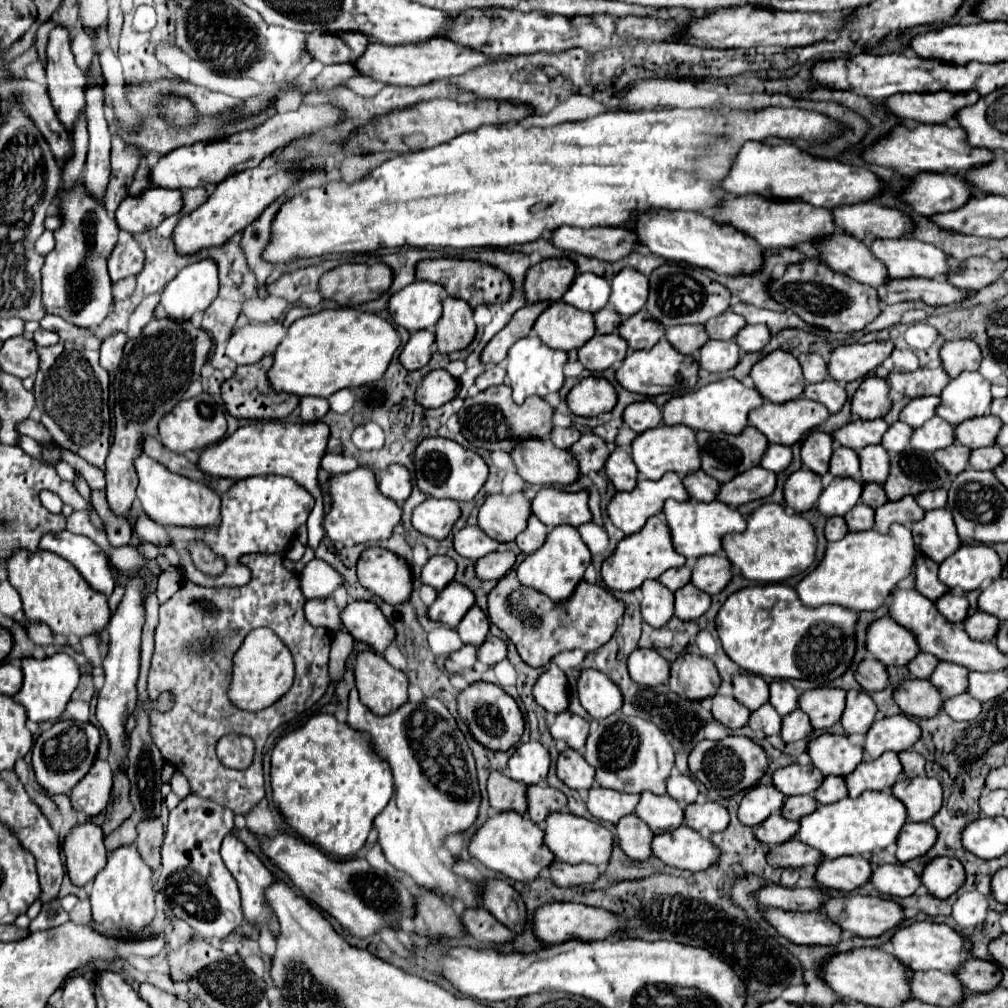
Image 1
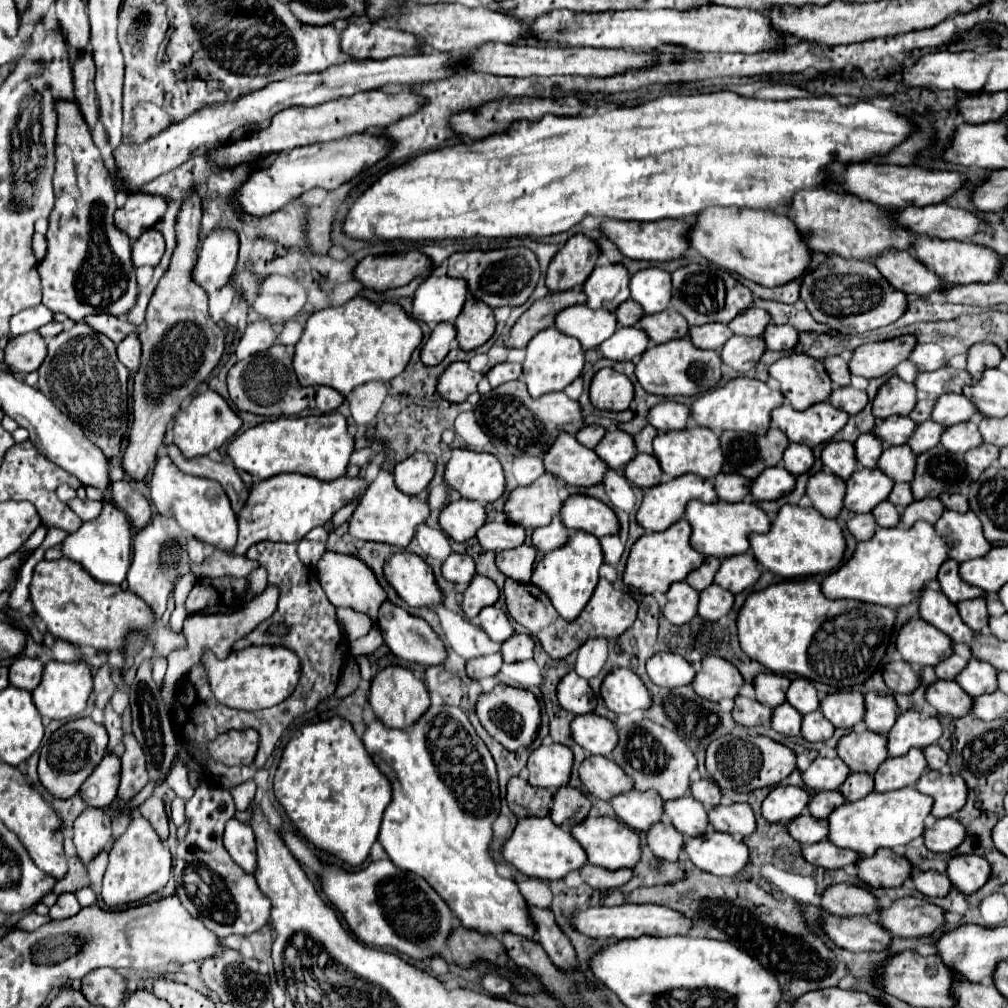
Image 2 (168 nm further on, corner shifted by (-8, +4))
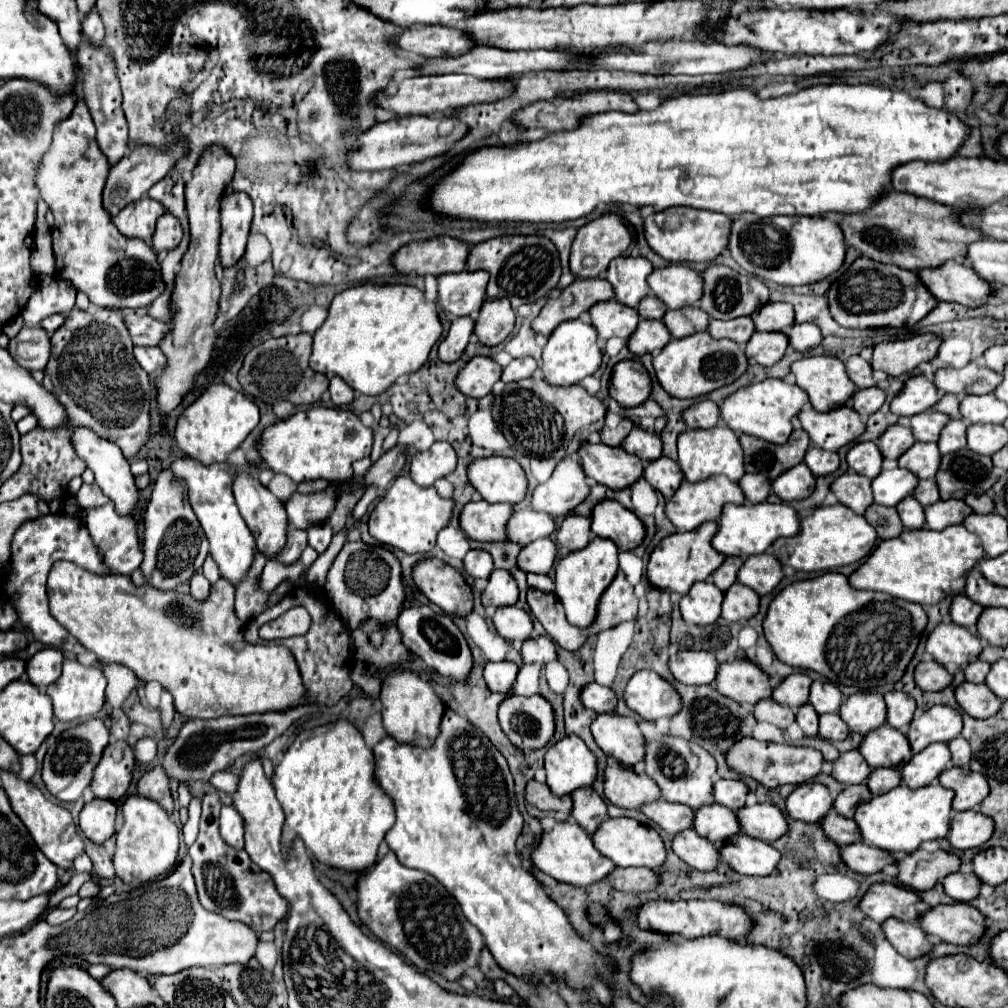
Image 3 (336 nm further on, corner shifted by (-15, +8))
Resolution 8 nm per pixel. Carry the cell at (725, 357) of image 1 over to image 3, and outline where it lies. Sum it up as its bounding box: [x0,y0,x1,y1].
[746,332,788,366]

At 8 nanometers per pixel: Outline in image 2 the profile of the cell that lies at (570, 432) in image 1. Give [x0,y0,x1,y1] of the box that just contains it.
[575,424,605,448]

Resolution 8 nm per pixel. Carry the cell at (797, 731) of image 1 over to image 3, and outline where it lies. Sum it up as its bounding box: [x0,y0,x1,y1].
[820,714,850,742]

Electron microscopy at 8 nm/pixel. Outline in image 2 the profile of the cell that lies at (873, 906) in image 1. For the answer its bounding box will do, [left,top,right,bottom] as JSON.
[879,898,943,938]

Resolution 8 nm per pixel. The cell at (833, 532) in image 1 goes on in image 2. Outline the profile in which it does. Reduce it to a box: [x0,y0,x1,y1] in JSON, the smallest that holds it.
[847,514,877,540]

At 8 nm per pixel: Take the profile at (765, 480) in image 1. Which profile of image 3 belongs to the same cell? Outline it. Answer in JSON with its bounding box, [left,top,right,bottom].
[772,464,816,502]

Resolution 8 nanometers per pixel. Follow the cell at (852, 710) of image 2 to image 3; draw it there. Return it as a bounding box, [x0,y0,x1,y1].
[838,692,886,736]

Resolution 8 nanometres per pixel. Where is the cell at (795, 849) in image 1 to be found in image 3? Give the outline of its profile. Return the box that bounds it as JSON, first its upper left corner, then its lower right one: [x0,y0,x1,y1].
[840,842,896,874]

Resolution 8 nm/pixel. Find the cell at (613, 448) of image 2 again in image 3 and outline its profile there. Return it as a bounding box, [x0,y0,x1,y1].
[622,428,662,462]

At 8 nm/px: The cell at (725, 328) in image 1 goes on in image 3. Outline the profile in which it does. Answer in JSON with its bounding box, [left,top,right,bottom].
[752,302,794,330]

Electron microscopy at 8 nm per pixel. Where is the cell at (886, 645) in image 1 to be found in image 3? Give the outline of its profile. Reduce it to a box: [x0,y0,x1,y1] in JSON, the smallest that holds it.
[926,622,984,666]

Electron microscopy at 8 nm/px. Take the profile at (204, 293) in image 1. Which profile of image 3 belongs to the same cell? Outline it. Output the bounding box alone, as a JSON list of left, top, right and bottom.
[220,192,252,266]

